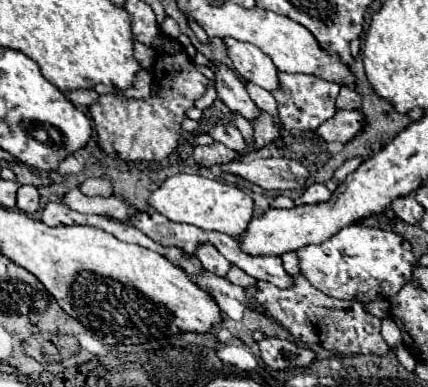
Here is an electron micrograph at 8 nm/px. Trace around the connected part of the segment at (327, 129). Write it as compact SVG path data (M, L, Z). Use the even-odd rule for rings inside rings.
M337 110L333 118L325 120L325 124L321 124L317 128L319 138L323 138L325 142L341 142L347 144L353 136L357 136L363 130L363 114L359 110Z

